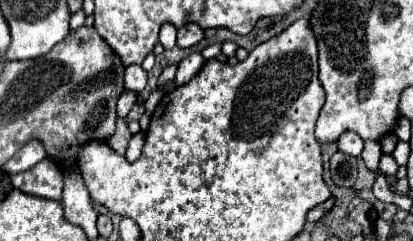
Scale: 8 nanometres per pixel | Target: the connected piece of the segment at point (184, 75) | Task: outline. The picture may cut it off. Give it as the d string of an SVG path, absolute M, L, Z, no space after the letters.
M192 53L186 59L182 59L178 63L178 73L176 73L176 79L174 79L176 85L184 85L186 81L190 81L200 71L202 63L204 63L204 59L202 59L200 53Z

